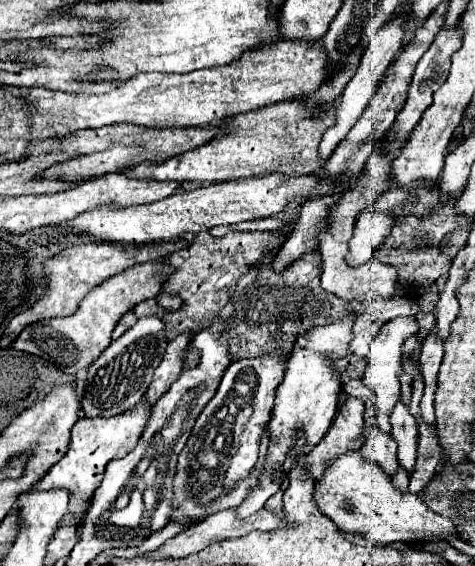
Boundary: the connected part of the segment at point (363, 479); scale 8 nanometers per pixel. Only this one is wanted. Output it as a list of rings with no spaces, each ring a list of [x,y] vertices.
[[[354,449],[340,455],[328,469],[324,469],[322,479],[314,485],[314,503],[340,531],[362,535],[374,543],[390,545],[394,541],[420,541],[454,533],[452,521],[432,513],[418,495],[396,489],[392,477],[382,467]]]

